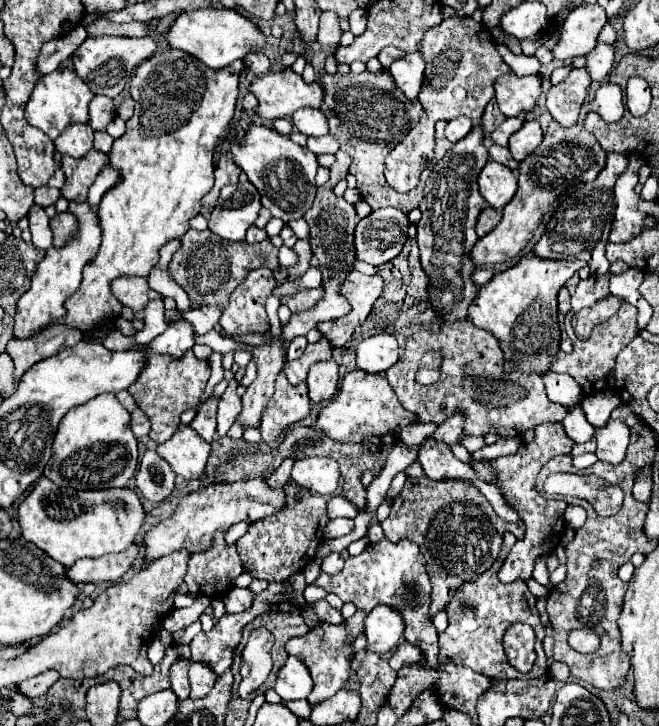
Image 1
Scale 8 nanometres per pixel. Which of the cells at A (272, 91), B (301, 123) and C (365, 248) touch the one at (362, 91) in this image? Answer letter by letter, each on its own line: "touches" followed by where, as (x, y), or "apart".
A: touches (324, 94)
B: touches (326, 118)
C: touches (392, 206)

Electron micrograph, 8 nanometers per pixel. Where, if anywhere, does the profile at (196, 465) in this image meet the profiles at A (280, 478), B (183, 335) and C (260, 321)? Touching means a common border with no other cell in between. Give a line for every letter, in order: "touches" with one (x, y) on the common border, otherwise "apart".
A: apart
B: apart
C: apart

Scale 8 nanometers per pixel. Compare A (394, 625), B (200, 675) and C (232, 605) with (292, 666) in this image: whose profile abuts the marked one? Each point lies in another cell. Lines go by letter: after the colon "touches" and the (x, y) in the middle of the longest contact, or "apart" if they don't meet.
A: apart
B: apart
C: apart

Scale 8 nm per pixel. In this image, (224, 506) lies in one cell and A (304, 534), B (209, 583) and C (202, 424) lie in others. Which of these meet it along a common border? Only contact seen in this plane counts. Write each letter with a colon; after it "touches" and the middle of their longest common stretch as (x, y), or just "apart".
A: touches (277, 510)
B: touches (211, 541)
C: apart

